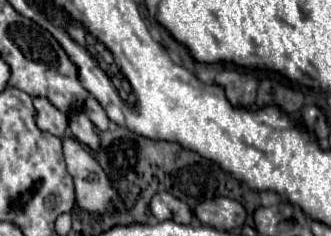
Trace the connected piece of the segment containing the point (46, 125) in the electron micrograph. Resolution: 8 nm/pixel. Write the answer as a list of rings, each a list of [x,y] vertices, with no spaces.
[[[36,97],[34,99],[34,107],[38,111],[38,117],[36,117],[36,123],[42,131],[48,131],[56,137],[64,135],[66,133],[66,127],[68,127],[68,115],[58,111],[46,97]]]

